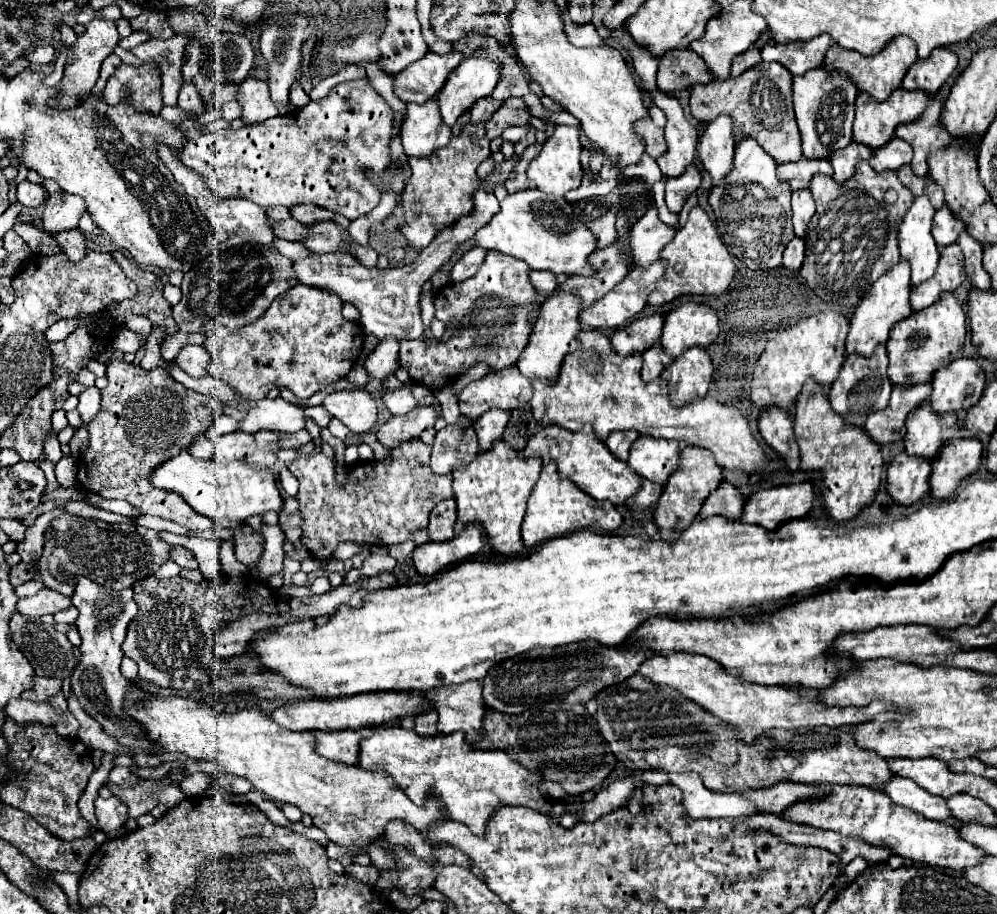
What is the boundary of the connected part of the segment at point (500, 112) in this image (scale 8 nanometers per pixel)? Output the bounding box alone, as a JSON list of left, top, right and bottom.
[486,98,530,140]

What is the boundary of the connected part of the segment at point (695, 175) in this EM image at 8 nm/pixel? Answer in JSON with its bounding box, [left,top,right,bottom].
[666,164,702,212]

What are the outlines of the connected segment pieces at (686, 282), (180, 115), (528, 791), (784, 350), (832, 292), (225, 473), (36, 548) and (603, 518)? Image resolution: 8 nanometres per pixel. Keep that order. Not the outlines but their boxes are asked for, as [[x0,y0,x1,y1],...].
[[648,206,736,306],[160,106,190,124],[358,726,552,836],[750,312,850,410],[800,140,914,310],[150,448,284,522],[16,500,66,565],[522,462,622,548]]

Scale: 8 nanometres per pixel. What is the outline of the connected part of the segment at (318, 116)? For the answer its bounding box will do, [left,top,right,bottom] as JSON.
[182,78,394,220]

